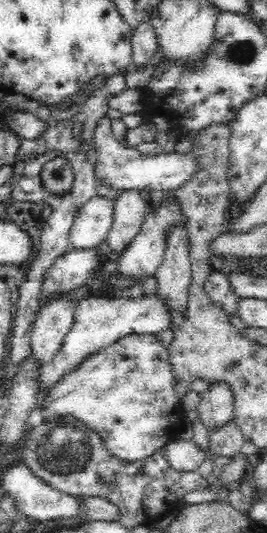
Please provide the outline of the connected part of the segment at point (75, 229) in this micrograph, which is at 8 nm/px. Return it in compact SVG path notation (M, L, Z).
M94 196L76 213L68 240L70 249L91 249L105 245L113 222L113 200Z

